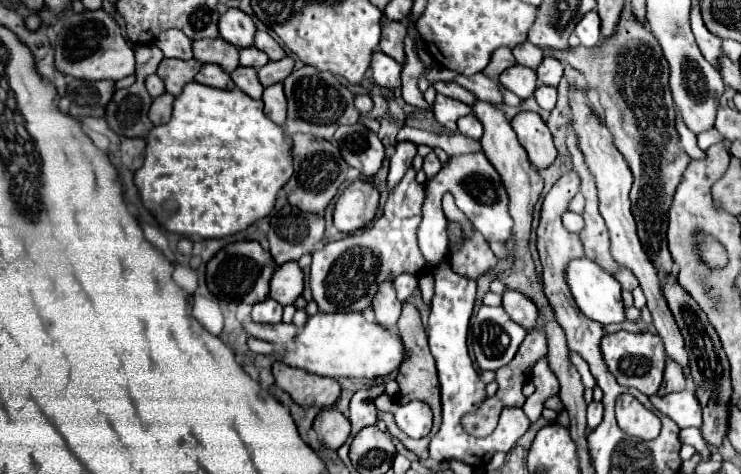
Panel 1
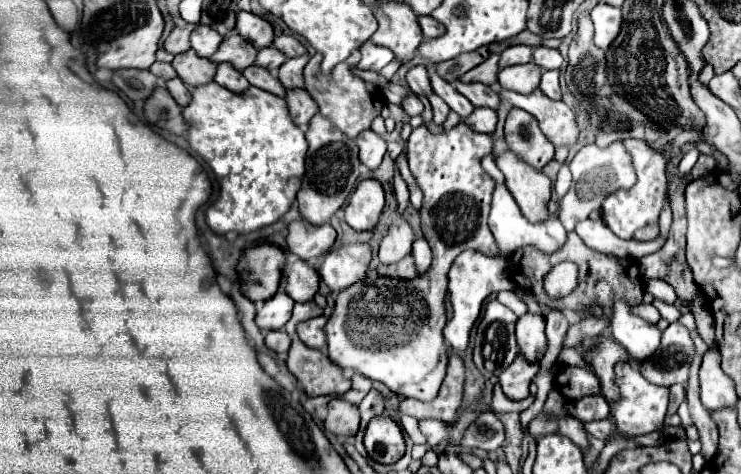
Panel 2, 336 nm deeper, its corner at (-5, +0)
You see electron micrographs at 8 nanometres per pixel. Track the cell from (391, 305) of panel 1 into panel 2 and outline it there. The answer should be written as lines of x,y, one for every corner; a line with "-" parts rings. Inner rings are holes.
397,217
387,235
383,237
381,241
381,247
379,247
379,263
381,265
395,265
397,261
401,261
403,257
407,257
411,253
411,245
413,245
413,231
409,227
409,223
401,217

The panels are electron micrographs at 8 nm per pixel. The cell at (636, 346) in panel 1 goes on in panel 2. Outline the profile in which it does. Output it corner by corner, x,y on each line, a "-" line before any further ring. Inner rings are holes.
671,323
661,337
659,349
645,361
635,363
639,373
655,385
671,387
675,383
685,385
689,375
689,363
695,347
689,331
681,323

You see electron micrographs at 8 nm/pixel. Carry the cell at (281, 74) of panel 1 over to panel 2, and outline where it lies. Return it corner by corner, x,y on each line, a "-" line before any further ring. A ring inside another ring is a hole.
301,55
295,59
287,59
279,71
277,71
277,79
281,81
281,85
285,89
293,89
293,87
303,87
303,67
307,65
309,55

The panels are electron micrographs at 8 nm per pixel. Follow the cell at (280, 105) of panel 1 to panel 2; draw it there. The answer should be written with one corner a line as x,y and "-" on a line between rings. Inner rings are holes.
305,89
287,91
285,101
287,101
289,115
295,125
307,125
311,121
311,117
317,113
317,105

